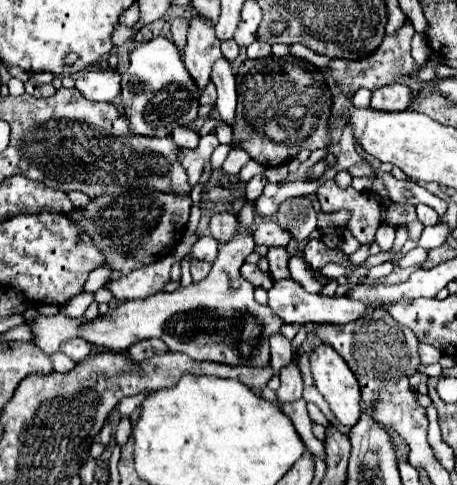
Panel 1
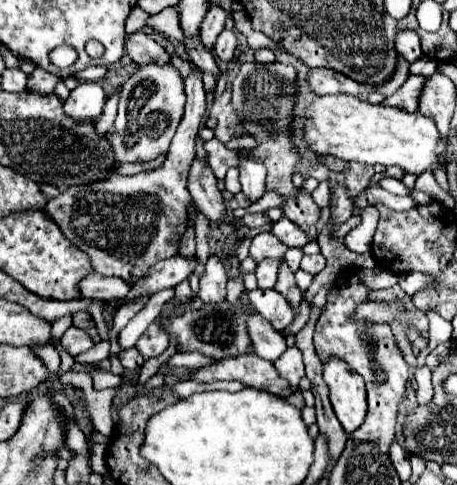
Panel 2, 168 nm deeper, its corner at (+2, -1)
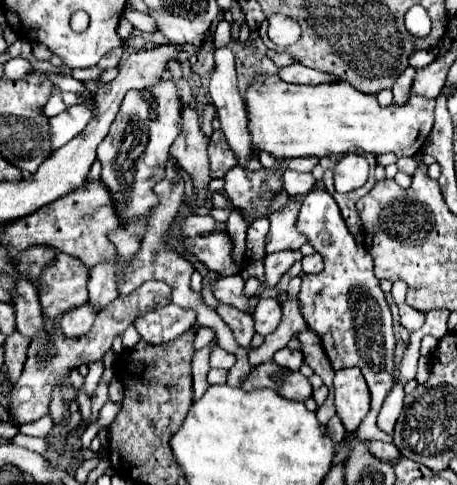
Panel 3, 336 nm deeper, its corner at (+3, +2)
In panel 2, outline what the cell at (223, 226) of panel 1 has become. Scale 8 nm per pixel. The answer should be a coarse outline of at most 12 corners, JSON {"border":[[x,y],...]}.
{"border":[[194,159],[188,191],[196,207],[216,223],[226,219],[216,177]]}

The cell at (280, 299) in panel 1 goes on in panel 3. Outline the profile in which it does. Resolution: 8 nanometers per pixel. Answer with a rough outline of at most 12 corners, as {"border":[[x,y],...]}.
{"border":[[259,298],[253,312],[255,332],[271,334],[281,322],[281,304]]}

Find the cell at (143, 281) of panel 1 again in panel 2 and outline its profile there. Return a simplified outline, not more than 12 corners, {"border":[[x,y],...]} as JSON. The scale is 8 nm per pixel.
{"border":[[98,273],[80,283],[82,299],[124,299],[130,285]]}

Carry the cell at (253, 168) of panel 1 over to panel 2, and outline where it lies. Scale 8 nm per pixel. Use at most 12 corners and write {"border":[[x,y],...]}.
{"border":[[239,169],[226,173],[226,191],[241,191]]}

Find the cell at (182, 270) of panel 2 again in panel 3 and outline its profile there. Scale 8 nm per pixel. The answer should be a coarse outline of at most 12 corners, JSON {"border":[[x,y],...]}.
{"border":[[147,280],[99,312],[89,336],[31,340],[11,390],[13,424],[49,412],[55,382],[103,358],[137,316],[171,302]]}

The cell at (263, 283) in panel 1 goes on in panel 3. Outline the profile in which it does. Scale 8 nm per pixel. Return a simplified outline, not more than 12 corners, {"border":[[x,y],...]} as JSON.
{"border":[[301,252],[265,256],[265,282],[257,294],[275,286],[281,276],[301,260]]}

